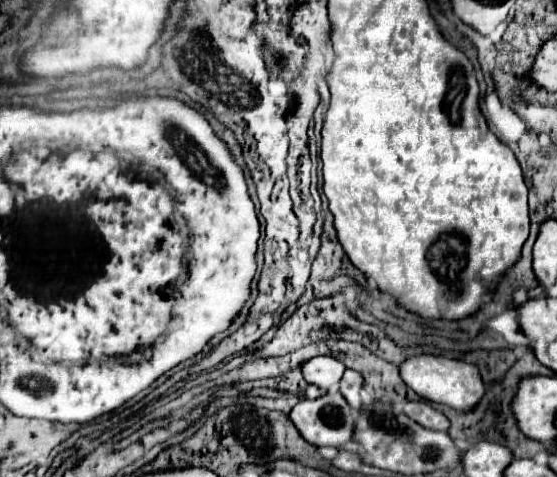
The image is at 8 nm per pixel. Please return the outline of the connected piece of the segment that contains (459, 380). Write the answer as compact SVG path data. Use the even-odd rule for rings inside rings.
M419 354L411 356L401 362L399 366L401 380L417 392L421 398L437 404L451 406L455 410L469 410L473 408L485 394L485 384L481 380L479 368L475 364L447 358L447 356L435 356L435 354Z

